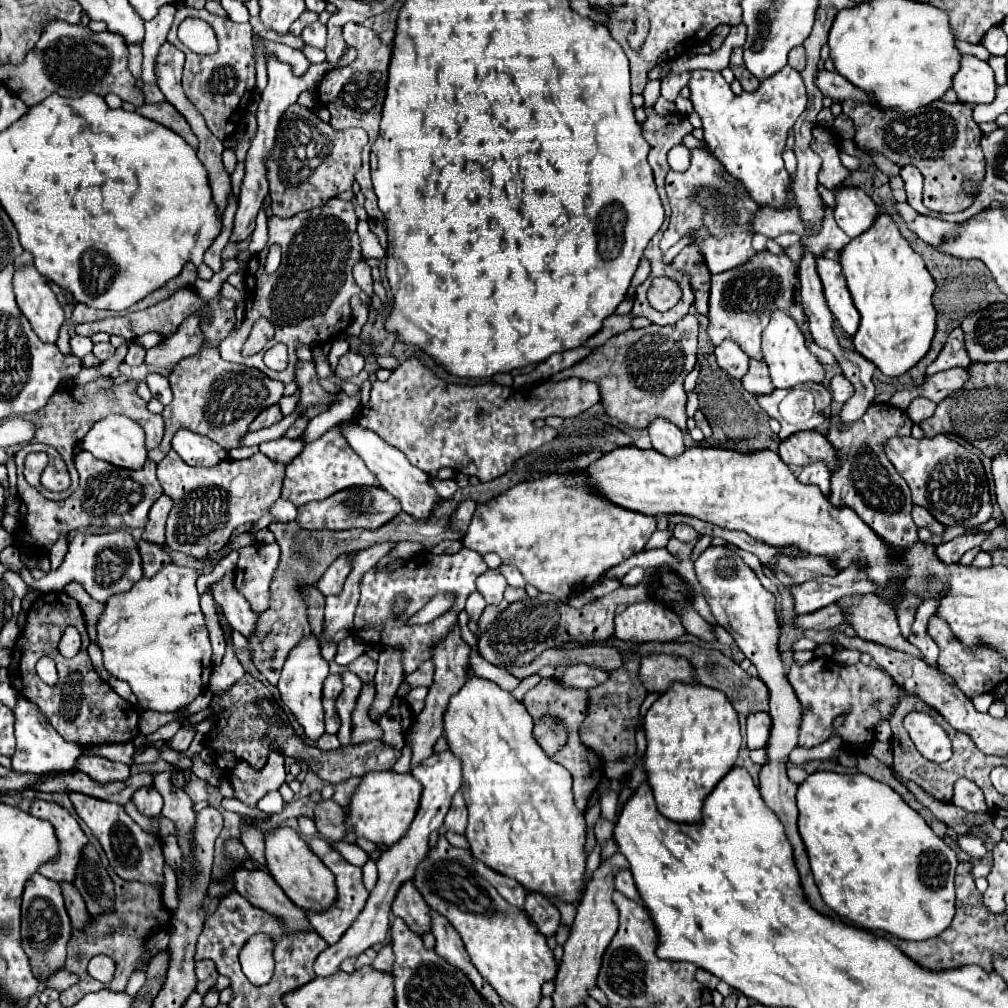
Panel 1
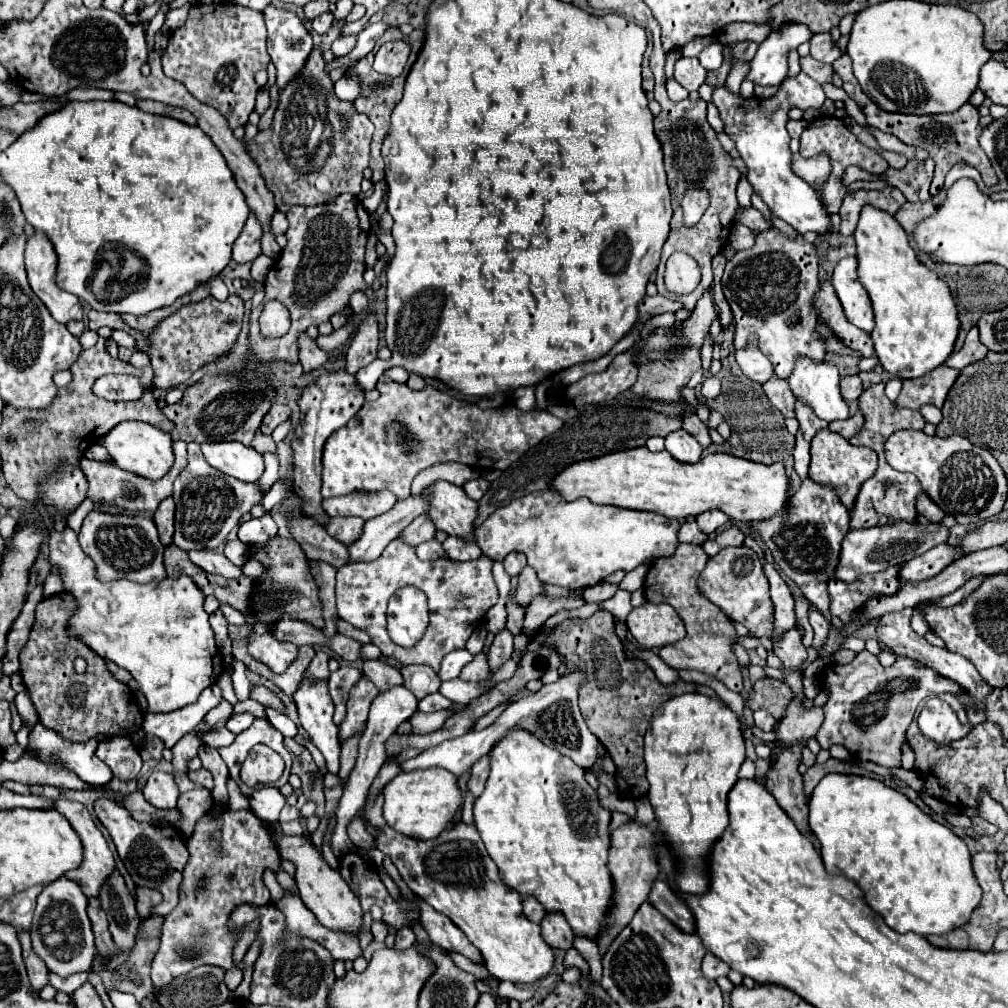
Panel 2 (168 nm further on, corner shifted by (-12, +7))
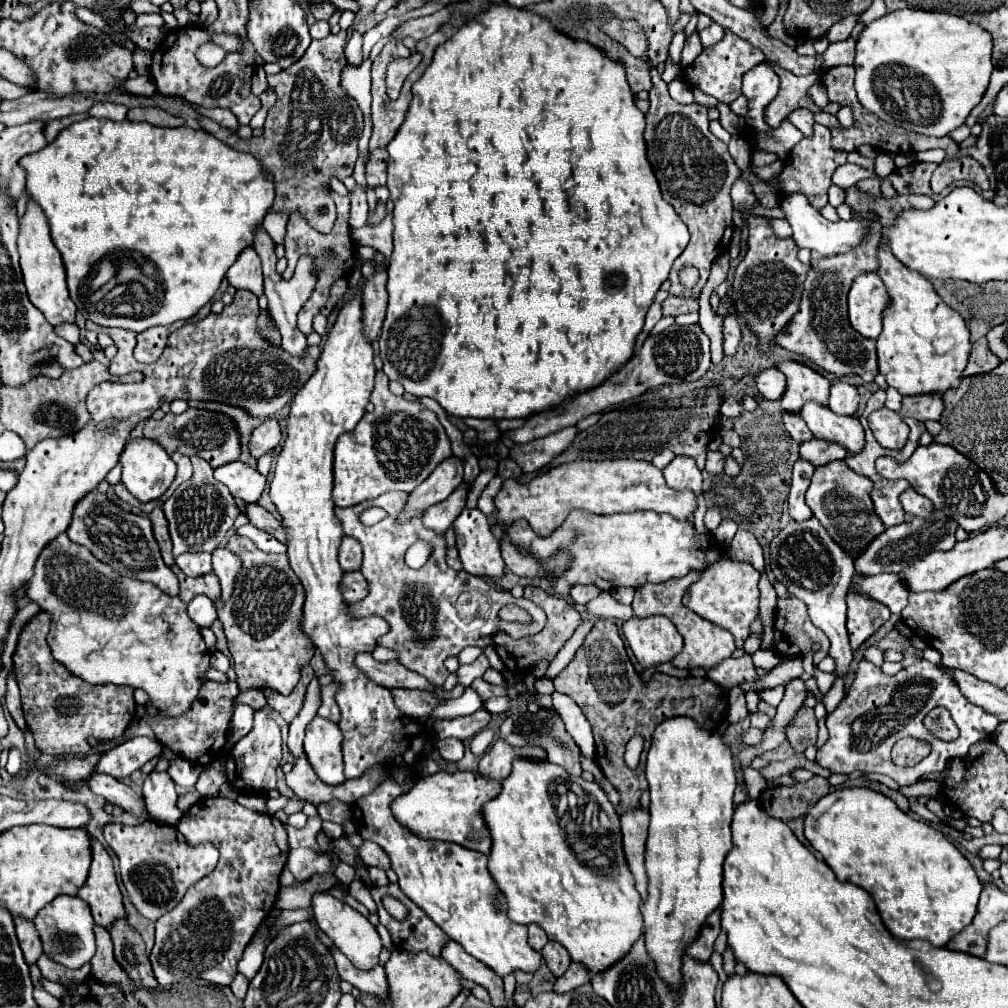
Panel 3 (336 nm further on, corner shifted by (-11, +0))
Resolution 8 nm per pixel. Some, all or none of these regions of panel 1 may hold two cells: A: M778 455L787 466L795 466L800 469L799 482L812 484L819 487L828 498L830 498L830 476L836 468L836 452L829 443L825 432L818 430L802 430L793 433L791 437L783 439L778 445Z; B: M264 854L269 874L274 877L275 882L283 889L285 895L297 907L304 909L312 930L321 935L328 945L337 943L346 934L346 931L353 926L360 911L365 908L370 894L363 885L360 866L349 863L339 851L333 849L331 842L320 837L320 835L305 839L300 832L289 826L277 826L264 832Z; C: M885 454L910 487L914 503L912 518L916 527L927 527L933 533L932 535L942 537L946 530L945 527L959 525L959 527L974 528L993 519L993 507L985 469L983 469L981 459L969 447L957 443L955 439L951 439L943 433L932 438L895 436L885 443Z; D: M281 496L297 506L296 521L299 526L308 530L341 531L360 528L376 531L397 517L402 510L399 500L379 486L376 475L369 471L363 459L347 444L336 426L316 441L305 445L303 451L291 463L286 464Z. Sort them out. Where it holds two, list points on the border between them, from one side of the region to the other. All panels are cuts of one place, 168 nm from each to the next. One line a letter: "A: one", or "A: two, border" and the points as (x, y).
A: two, border (800, 469), (809, 462), (820, 459), (831, 472)
B: two, border (307, 839), (308, 847), (333, 875), (335, 898), (325, 909), (304, 910)
C: two, border (914, 505), (923, 506), (944, 527)
D: two, border (378, 486), (348, 486), (337, 490), (325, 498), (310, 500), (297, 507)

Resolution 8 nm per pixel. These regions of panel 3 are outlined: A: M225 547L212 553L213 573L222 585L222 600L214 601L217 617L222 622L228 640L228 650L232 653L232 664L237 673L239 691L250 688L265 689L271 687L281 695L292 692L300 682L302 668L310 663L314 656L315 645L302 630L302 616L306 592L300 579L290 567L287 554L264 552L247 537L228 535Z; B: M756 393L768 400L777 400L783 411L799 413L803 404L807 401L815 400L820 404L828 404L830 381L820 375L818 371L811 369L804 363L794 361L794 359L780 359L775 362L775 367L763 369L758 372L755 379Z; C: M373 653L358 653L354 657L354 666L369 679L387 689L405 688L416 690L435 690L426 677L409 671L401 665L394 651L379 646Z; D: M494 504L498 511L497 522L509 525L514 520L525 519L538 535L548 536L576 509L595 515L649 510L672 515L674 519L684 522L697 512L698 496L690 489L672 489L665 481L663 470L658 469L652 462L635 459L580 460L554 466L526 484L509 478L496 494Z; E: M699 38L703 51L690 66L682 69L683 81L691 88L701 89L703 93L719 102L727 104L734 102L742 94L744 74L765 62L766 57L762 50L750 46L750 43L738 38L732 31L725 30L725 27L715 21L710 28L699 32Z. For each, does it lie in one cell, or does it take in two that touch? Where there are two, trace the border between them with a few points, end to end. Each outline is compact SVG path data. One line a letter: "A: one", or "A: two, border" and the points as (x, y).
A: two, border (225, 548), (240, 559), (240, 570), (236, 585), (227, 602)
B: two, border (775, 367), (784, 376), (784, 389), (781, 396), (776, 399)
C: two, border (371, 656), (382, 662), (392, 659), (397, 661)
D: one
E: two, border (725, 30), (716, 43), (710, 48), (703, 50)

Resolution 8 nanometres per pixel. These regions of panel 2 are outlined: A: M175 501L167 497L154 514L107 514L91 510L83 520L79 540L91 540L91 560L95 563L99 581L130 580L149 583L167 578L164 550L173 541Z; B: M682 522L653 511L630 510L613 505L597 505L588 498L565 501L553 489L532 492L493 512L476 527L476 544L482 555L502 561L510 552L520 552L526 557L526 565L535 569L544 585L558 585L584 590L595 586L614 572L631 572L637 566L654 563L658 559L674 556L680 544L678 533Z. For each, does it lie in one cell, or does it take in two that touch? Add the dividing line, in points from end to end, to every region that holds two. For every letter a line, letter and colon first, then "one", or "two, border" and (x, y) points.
A: two, border (151, 514), (150, 516), (157, 530), (158, 539), (164, 547)
B: one

